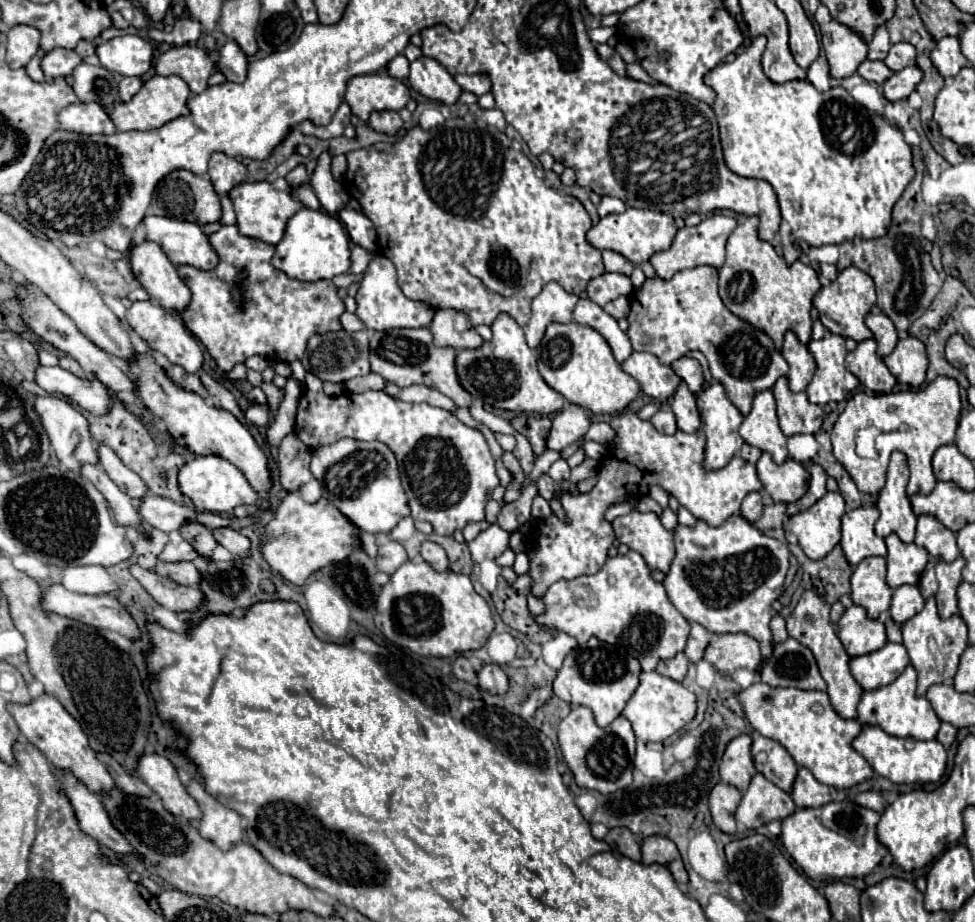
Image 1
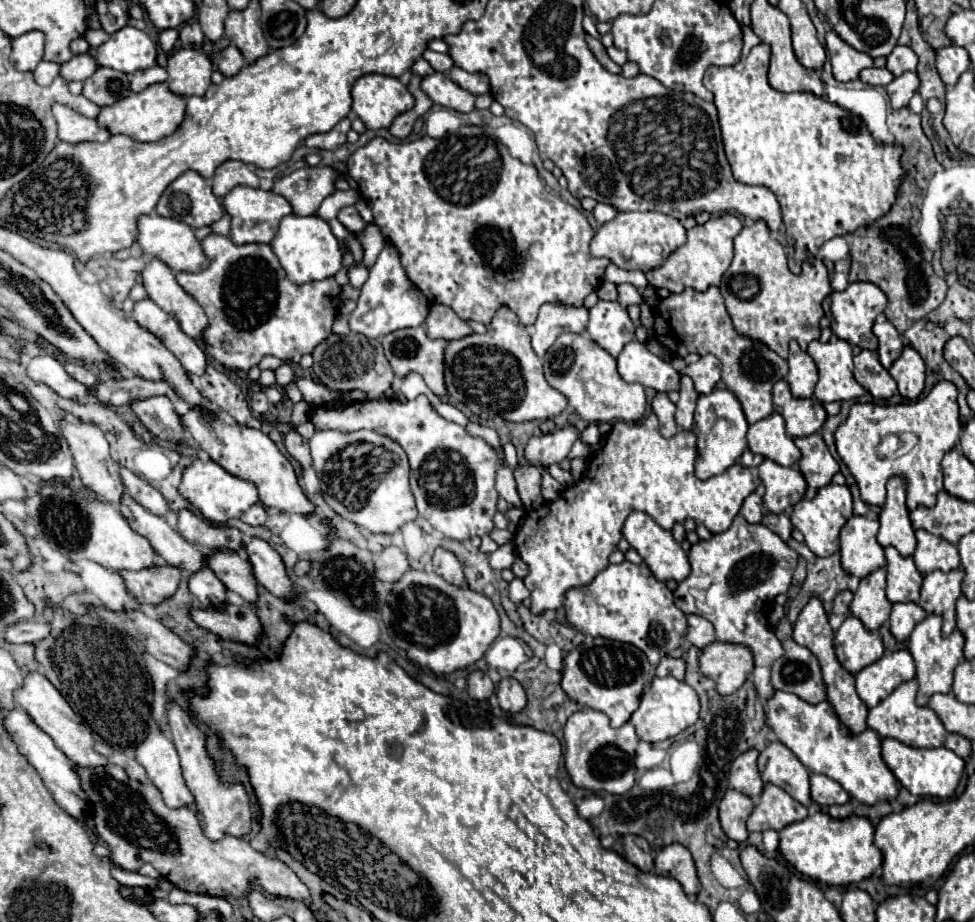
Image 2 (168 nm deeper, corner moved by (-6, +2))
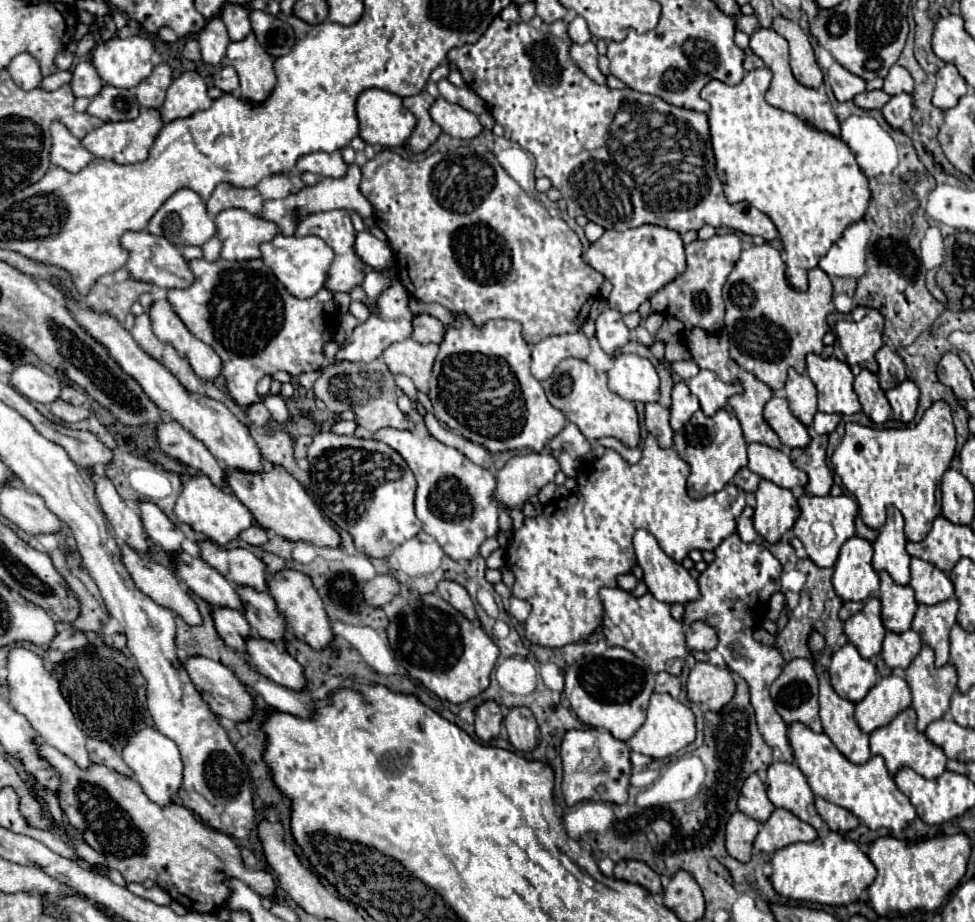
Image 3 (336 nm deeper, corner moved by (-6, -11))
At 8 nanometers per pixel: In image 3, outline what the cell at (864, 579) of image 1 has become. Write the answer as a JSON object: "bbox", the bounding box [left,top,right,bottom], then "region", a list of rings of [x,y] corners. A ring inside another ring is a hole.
{"bbox":[844,597,886,659],"region":[[[870,597],[864,603],[864,609],[852,615],[844,623],[844,633],[852,645],[858,647],[860,655],[870,659],[882,651],[882,641],[886,627],[882,625],[882,605],[878,597]]]}

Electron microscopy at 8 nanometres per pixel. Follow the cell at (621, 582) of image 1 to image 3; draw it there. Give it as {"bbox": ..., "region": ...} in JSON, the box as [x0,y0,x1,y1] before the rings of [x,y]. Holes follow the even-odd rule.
{"bbox":[600,587,688,675],"region":[[[602,587],[600,601],[604,605],[602,633],[610,647],[624,647],[632,651],[636,657],[646,661],[646,665],[654,673],[666,671],[672,675],[680,675],[688,649],[684,641],[684,625],[670,615],[668,603],[660,603],[650,593],[634,597],[630,591],[624,591],[620,587]]]}

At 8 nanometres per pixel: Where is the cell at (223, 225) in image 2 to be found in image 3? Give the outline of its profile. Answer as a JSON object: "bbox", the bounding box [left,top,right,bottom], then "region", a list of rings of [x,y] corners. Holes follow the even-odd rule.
{"bbox":[202,237,222,261],"region":[[[212,237],[210,241],[206,241],[202,245],[202,251],[204,251],[206,261],[216,261],[220,257],[220,251],[222,251],[222,241],[218,237]]]}

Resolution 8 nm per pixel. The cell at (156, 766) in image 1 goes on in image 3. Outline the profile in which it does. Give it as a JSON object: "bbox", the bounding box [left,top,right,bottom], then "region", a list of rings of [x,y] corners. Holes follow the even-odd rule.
{"bbox":[122,727,182,807],"region":[[[144,727],[142,731],[130,737],[122,755],[124,755],[126,765],[134,771],[134,777],[142,785],[144,793],[150,797],[150,801],[154,801],[160,807],[176,801],[178,789],[182,787],[182,761],[180,761],[180,753],[174,741],[170,741],[156,729]]]}

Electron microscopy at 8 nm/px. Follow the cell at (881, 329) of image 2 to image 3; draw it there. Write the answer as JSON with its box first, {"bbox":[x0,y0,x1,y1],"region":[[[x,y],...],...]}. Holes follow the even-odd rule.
{"bbox":[876,345,906,391],"region":[[[882,345],[882,349],[876,353],[876,361],[880,365],[878,379],[880,379],[880,387],[884,391],[896,387],[898,383],[902,383],[906,379],[906,363],[892,347]]]}

